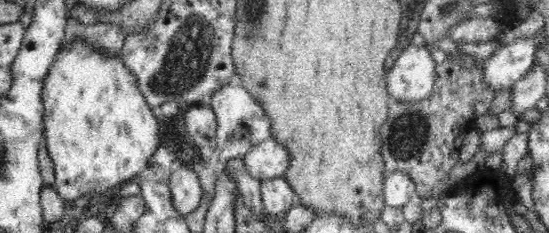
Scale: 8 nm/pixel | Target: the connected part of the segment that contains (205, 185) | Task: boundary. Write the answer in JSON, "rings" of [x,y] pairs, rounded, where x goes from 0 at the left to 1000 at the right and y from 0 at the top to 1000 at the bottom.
{"rings":[[[434,348],[404,369],[379,425],[393,494],[395,627],[386,665],[373,687],[372,730],[362,747],[362,768],[368,824],[379,828],[379,845],[386,858],[395,773],[410,738],[412,700],[435,674],[443,678],[463,627],[492,597],[494,567],[492,511],[477,468],[477,451],[470,446]]]}

